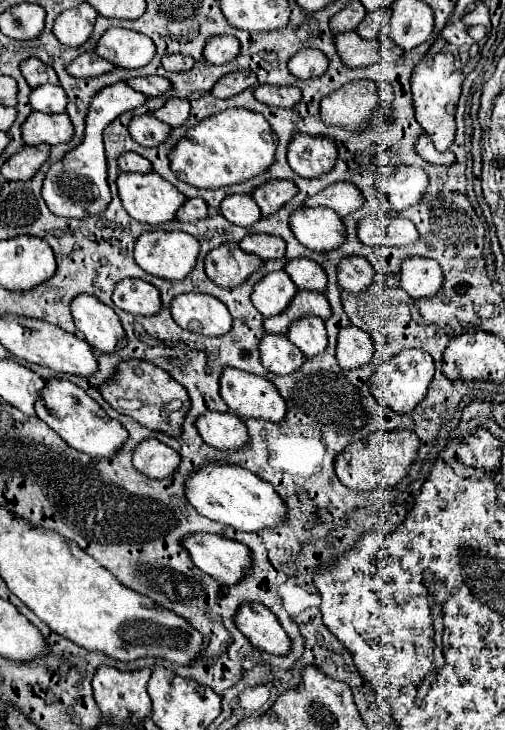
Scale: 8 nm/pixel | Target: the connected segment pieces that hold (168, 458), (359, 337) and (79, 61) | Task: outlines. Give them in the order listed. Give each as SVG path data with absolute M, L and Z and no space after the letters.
M152 438L136 446L132 462L140 474L154 480L164 480L168 476L174 476L176 468L180 466L180 454Z
M356 326L342 328L338 334L336 360L344 370L356 370L368 364L376 352L376 344L372 336Z
M86 52L82 56L78 56L70 66L68 66L68 72L74 76L74 78L96 78L96 76L102 76L102 74L108 74L112 72L116 66L110 64L108 60L96 56L96 52Z

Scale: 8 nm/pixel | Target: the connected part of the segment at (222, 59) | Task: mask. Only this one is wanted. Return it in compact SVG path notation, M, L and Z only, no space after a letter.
M214 36L204 48L204 58L210 64L226 64L240 52L240 42L234 36Z

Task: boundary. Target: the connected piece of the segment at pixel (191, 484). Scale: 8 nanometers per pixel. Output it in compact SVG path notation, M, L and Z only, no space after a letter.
M210 464L204 470L192 474L186 482L186 496L202 516L220 524L228 524L240 532L260 532L288 520L288 506L284 500L280 500L274 488L256 474L232 464Z

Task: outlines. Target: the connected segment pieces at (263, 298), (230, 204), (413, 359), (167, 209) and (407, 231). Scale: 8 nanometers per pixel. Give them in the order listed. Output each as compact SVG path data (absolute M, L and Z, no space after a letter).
M284 270L266 274L252 292L252 304L264 318L284 312L296 296L296 286Z
M228 196L222 202L220 212L226 216L228 222L236 226L244 226L244 228L250 228L254 222L262 218L260 208L252 200L252 196Z
M418 348L402 350L394 358L384 360L378 366L378 370L372 376L372 394L380 402L388 404L396 414L410 414L420 404L420 400L424 400L428 384L432 382L432 376L434 376L434 362L428 352Z
M120 172L118 176L118 194L122 198L124 210L138 222L142 224L164 224L168 220L176 218L176 212L180 210L180 206L184 204L184 194L176 190L176 186L172 186L170 182L166 182L162 176L158 176L156 172L150 174L130 174L130 172Z
M378 212L376 216L368 216L358 224L358 238L366 246L408 246L416 244L418 230L410 220L388 216L386 212Z

